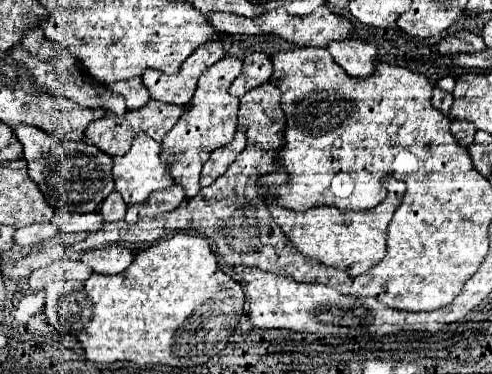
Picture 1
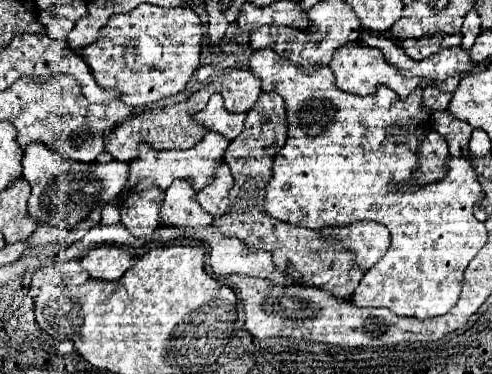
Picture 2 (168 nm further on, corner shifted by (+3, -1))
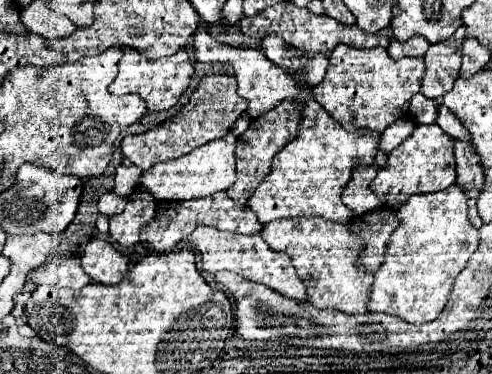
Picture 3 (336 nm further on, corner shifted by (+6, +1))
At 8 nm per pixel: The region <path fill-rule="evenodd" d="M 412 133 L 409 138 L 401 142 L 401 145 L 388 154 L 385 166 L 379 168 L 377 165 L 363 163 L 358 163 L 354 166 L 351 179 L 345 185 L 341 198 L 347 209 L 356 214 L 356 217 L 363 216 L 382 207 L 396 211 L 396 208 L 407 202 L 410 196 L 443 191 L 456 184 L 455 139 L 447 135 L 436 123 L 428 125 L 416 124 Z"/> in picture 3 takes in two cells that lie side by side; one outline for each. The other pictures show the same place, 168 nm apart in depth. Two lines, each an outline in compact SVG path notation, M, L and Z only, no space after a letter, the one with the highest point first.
M436 123L428 125L416 124L412 133L409 138L401 142L401 145L388 154L385 166L380 168L375 179L369 184L371 191L381 201L382 207L393 209L393 211L396 211L396 208L407 202L410 196L443 191L456 184L455 139L447 135Z
M358 163L354 166L351 179L345 185L341 198L347 209L356 214L356 217L382 208L381 201L369 188L379 170L377 165Z

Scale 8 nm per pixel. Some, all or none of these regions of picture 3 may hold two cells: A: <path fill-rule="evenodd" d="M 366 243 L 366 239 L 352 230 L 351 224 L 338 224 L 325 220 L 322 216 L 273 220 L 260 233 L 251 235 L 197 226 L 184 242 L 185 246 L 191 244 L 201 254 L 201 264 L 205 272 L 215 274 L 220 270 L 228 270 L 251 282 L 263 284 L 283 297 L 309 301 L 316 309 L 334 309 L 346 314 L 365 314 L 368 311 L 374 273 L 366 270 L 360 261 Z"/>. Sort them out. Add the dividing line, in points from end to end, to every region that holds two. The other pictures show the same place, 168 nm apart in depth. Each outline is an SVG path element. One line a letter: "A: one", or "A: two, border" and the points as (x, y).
A: two, border (260, 232), (273, 250), (282, 251), (290, 259), (304, 283), (309, 300)

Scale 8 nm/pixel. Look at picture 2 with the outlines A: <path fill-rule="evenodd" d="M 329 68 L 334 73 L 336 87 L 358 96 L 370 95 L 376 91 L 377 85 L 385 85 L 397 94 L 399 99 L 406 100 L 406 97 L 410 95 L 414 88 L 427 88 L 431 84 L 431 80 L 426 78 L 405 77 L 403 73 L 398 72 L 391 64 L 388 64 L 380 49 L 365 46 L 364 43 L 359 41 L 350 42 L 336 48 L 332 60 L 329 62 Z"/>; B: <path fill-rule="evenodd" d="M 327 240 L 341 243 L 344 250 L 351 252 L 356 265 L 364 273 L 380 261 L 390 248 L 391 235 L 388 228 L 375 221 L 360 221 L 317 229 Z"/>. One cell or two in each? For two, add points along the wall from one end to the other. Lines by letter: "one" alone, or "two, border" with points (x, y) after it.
A: one
B: one

